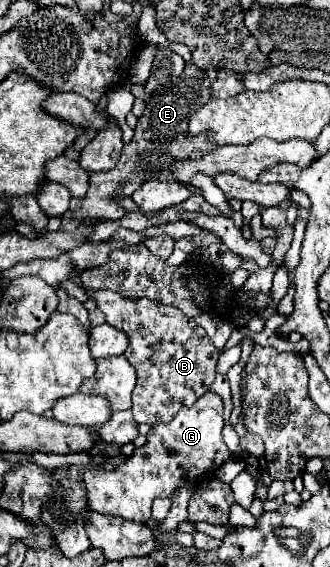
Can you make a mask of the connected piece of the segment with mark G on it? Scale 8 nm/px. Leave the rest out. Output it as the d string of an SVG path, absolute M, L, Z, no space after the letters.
M206 392L190 408L178 410L168 424L154 424L146 436L146 444L136 448L116 470L106 470L104 466L88 468L82 474L88 490L88 508L106 516L148 522L154 498L168 498L186 480L198 482L204 474L212 474L220 464L230 460L230 452L222 442L222 414L222 398L214 392Z

